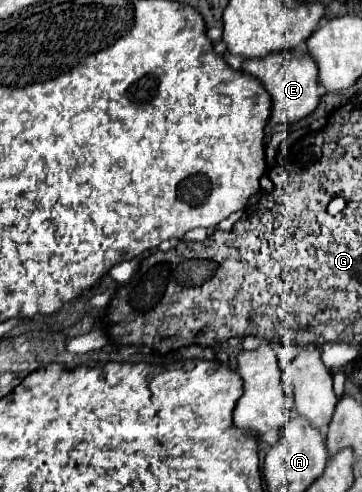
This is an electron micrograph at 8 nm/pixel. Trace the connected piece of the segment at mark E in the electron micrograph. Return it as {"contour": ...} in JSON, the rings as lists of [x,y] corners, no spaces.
{"contour":[[[282,50],[266,54],[264,58],[248,58],[242,64],[242,70],[256,76],[266,90],[272,94],[272,120],[274,122],[296,122],[312,114],[320,102],[318,94],[318,66],[308,50]]]}

